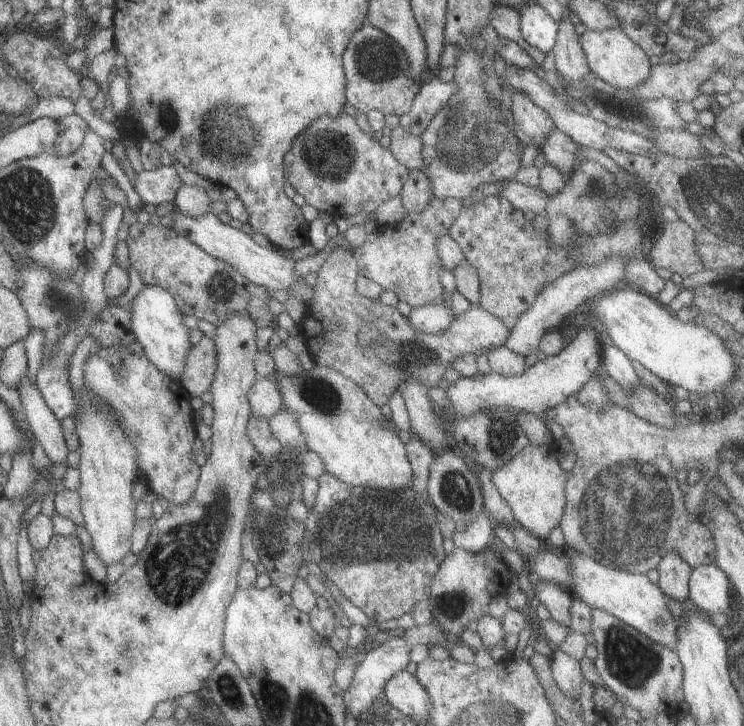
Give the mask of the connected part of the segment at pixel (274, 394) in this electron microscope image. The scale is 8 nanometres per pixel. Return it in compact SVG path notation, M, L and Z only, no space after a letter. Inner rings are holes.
M263 378L255 382L247 392L247 402L249 402L251 418L265 422L269 422L269 418L281 410L281 396L271 378Z

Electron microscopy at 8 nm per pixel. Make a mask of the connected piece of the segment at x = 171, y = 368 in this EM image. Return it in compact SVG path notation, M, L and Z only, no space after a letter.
M143 284L143 288L139 288L139 292L127 304L127 314L129 314L129 328L135 336L135 342L143 348L145 358L155 368L169 374L173 380L179 380L183 368L183 356L191 348L191 344L187 342L189 332L181 324L181 314L169 292L165 292L155 284Z

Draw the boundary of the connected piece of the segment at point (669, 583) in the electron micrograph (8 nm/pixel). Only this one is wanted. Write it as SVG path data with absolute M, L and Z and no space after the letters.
M667 550L665 556L661 556L657 562L655 570L659 574L657 588L665 598L673 598L677 602L687 600L691 568L677 556L675 550Z

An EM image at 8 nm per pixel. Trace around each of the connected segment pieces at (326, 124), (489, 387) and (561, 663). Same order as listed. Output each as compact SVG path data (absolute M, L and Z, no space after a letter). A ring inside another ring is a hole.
M339 114L335 118L321 116L305 132L297 134L289 152L283 158L285 182L295 188L295 194L317 212L335 218L357 218L359 214L375 212L389 198L399 196L409 170L399 164L389 148L381 148L375 138L361 132L355 118Z
M581 330L561 352L557 352L551 358L535 362L519 376L509 378L491 372L489 376L459 378L445 390L445 394L447 394L449 408L461 414L473 414L473 412L481 412L483 408L501 406L501 408L513 408L515 412L541 416L541 412L557 406L567 396L575 396L577 390L585 386L587 380L593 378L593 372L597 370L601 370L601 364L599 364L599 342L595 340L595 332Z
M553 648L549 670L551 670L551 678L557 686L557 690L561 690L561 694L565 694L577 702L579 688L583 682L579 662L575 658L571 658L569 654L561 652L559 648Z

